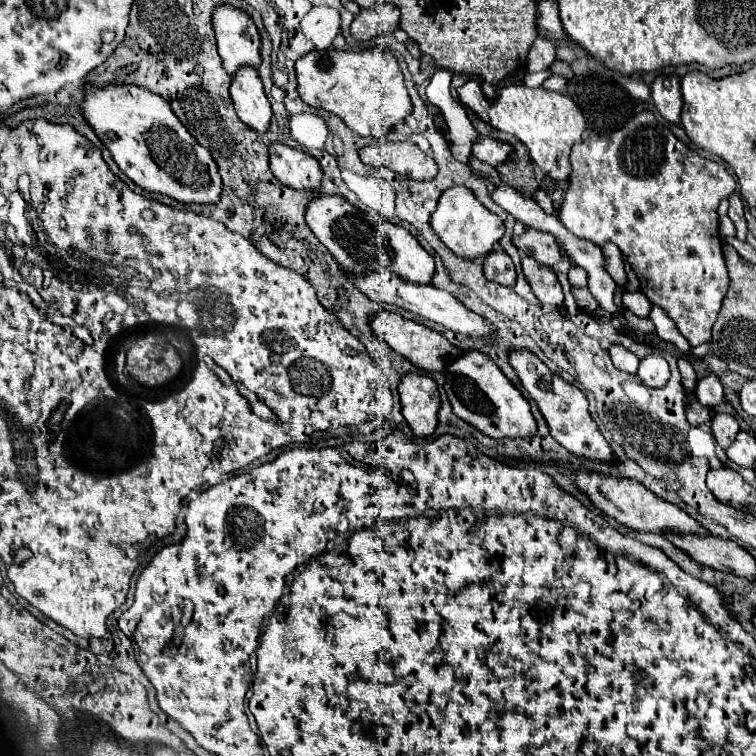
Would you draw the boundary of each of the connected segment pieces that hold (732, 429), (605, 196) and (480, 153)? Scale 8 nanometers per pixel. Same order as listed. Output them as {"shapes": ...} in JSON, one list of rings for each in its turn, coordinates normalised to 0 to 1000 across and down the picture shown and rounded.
{"shapes":[[[[959,546],[946,549],[946,552],[940,554],[940,567],[943,567],[943,578],[948,581],[948,586],[951,586],[956,594],[967,591],[967,586],[972,583],[972,575],[980,570],[975,554],[967,552],[967,549],[959,549]]],[[[782,94],[776,99],[761,99],[750,112],[750,123],[774,147],[782,171],[803,171],[813,160],[821,171],[808,176],[779,173],[769,189],[761,189],[755,200],[758,226],[753,231],[753,250],[739,279],[739,290],[758,311],[779,316],[787,324],[800,324],[800,319],[813,321],[829,337],[829,345],[848,372],[853,393],[885,417],[898,440],[917,459],[935,454],[964,382],[962,351],[948,306],[948,271],[972,253],[972,237],[954,216],[927,208],[922,200],[914,200],[906,189],[901,189],[866,157],[861,147],[851,147],[837,155],[837,131],[816,107]]],[[[634,179],[634,184],[628,187],[628,194],[626,194],[626,205],[634,213],[647,216],[649,221],[660,221],[660,218],[671,216],[676,210],[679,200],[681,197],[671,187],[660,187],[660,184],[642,181],[642,179]]]]}

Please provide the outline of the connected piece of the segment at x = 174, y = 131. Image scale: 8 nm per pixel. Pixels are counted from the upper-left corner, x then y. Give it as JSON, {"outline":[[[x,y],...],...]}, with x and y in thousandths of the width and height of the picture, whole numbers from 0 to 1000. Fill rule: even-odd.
{"outline":[[[115,112],[107,147],[128,181],[147,200],[157,224],[187,250],[221,258],[237,269],[290,269],[295,239],[284,210],[253,181],[216,128],[179,112],[147,112],[139,118]]]}

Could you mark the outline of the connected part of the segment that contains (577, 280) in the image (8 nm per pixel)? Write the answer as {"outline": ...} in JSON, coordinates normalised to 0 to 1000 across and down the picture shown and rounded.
{"outline":[[[755,353],[750,364],[753,364],[753,374],[758,380],[774,380],[776,377],[776,364],[774,364],[774,358],[769,353]]]}

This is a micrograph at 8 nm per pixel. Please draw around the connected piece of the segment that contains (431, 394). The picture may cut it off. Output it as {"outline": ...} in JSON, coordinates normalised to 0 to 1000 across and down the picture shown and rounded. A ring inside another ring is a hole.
{"outline":[[[538,493],[528,507],[530,546],[552,578],[573,575],[581,560],[581,517],[578,507],[557,493]]]}

